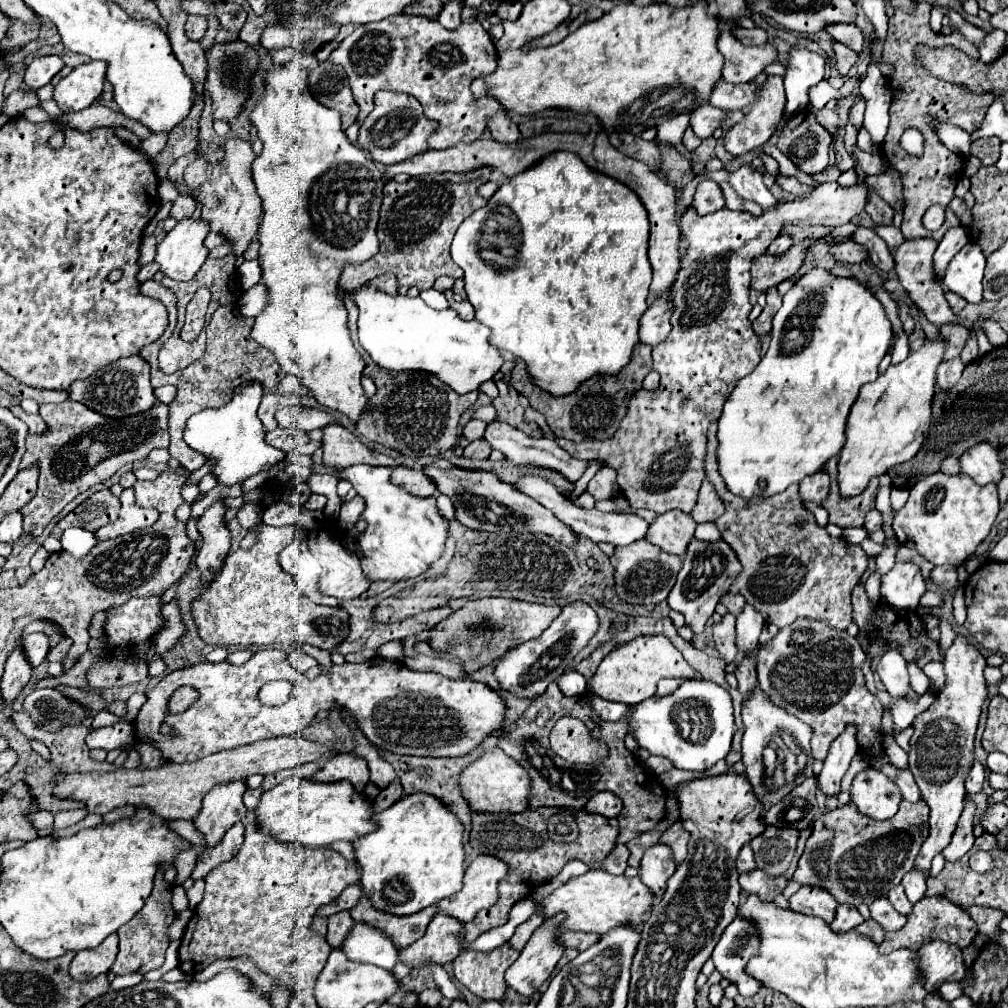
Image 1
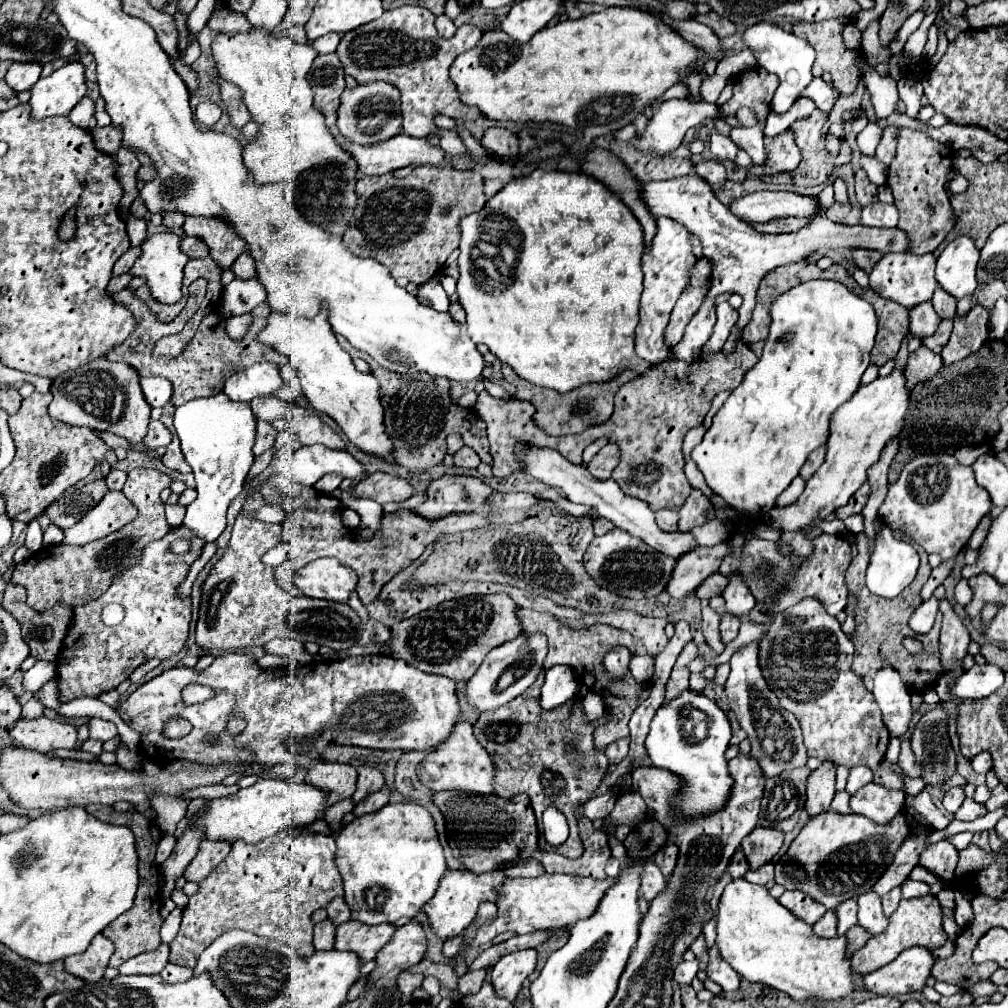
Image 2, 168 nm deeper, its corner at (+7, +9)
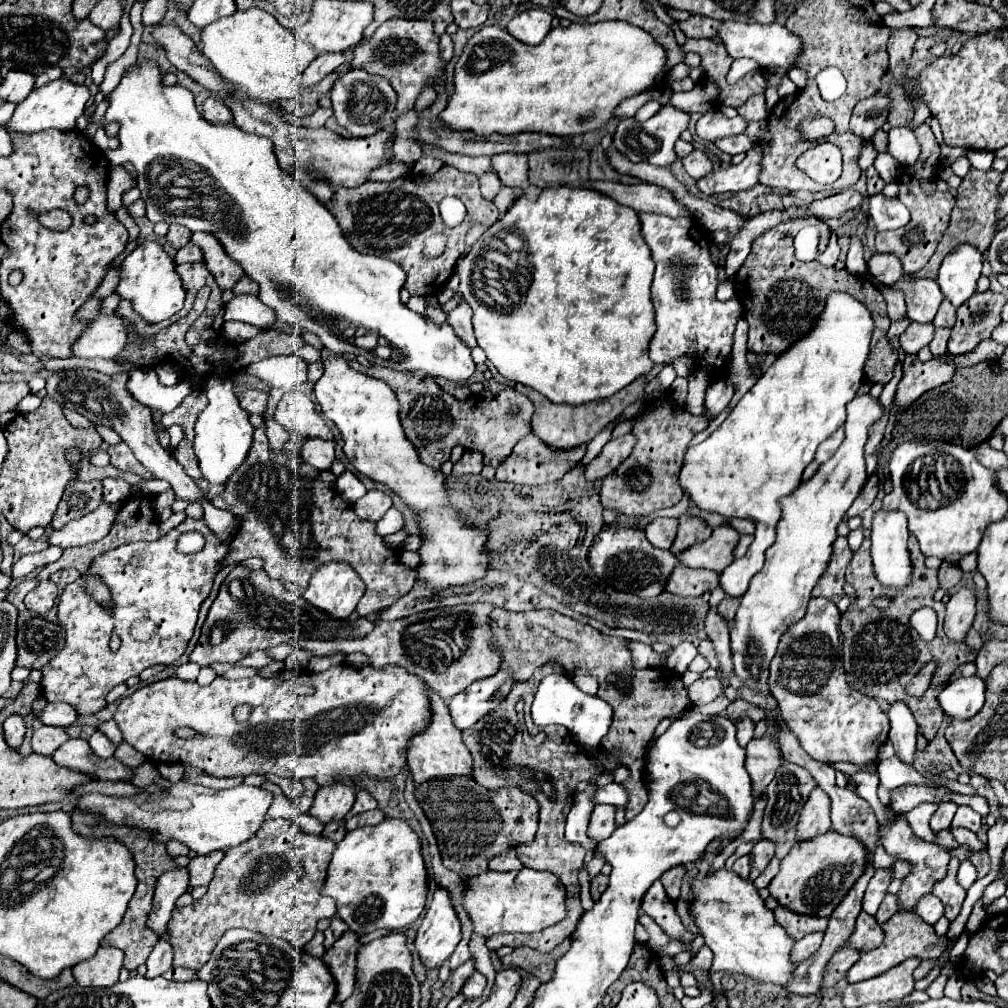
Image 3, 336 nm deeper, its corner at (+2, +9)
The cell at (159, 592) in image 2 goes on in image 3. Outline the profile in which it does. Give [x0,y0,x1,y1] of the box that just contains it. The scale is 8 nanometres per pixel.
[40,518,230,716]

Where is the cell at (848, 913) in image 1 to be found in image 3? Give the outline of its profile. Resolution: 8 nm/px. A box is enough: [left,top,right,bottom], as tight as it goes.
[790,932,822,964]

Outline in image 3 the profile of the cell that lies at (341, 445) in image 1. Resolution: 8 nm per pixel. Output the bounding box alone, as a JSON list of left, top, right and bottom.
[274,390,332,440]

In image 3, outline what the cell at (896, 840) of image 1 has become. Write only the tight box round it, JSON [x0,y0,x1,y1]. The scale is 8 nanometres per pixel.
[770,832,866,916]

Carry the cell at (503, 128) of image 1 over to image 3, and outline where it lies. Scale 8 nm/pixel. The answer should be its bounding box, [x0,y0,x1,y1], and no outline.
[492,156,528,186]

